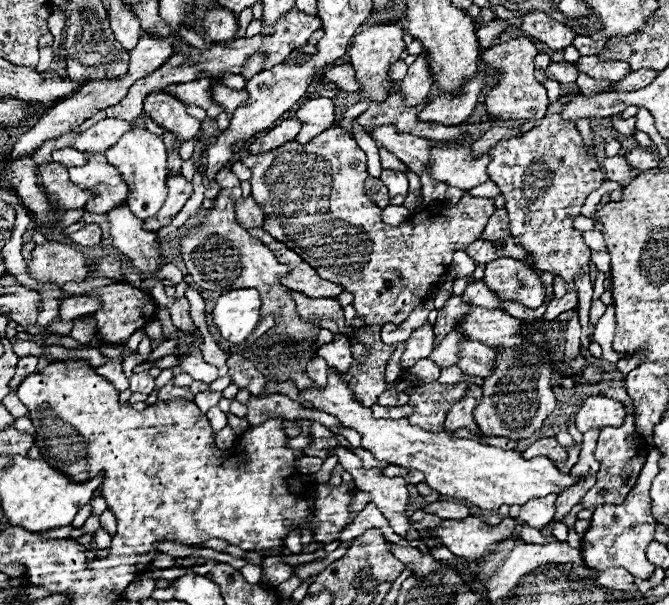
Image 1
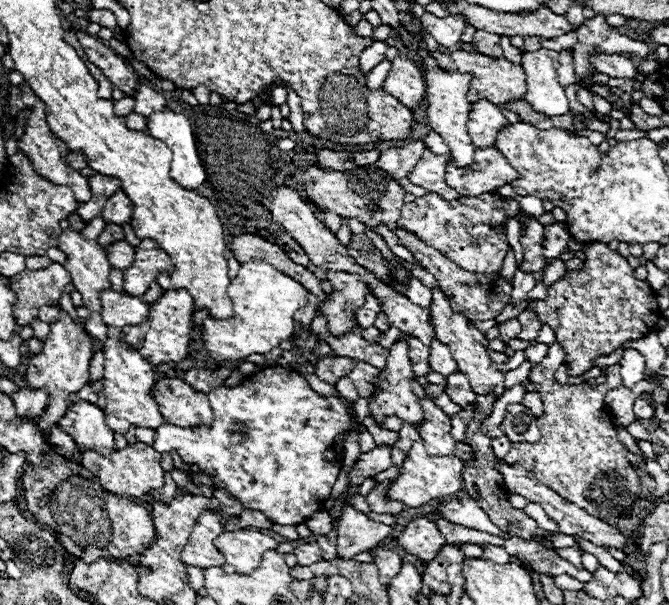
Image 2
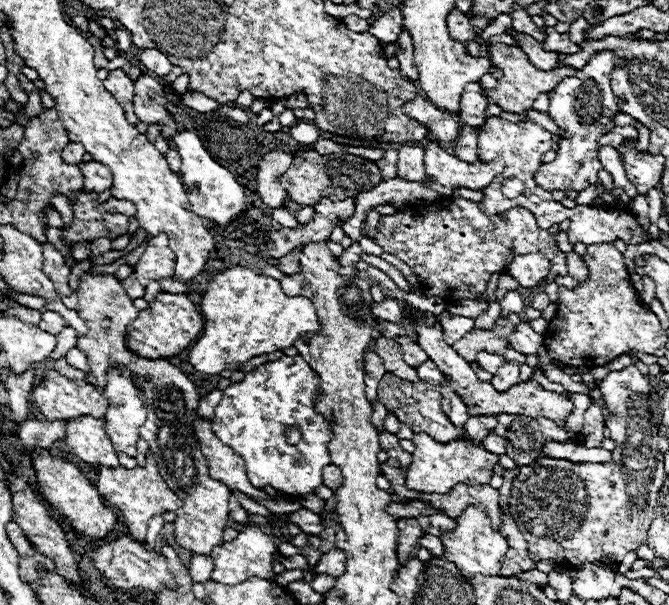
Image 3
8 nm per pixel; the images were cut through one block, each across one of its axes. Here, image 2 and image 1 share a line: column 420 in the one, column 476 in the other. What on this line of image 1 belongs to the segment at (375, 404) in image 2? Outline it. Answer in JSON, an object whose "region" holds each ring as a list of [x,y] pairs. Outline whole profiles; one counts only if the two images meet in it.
{"region":[[[530,344],[526,352],[498,350],[494,374],[484,378],[482,402],[474,410],[474,418],[486,436],[502,436],[508,440],[526,440],[542,426],[556,408],[556,398],[550,386],[552,370],[540,360],[540,350]]]}

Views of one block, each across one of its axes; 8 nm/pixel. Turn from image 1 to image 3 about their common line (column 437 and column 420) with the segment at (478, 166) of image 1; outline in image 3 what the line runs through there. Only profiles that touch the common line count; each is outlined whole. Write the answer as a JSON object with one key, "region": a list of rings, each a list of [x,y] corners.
{"region":[[[402,146],[398,150],[398,178],[404,178],[408,182],[420,182],[424,172],[424,150],[418,146]]]}

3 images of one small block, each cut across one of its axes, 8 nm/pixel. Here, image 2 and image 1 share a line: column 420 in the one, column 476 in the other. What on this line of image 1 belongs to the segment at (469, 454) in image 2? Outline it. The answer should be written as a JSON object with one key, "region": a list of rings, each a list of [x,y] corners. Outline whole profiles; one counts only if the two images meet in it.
{"region":[[[470,384],[468,394],[464,400],[460,400],[458,404],[454,404],[446,416],[446,424],[444,430],[446,432],[458,432],[458,430],[470,430],[472,434],[482,434],[476,420],[474,420],[474,408],[482,398],[482,390],[476,384]]]}

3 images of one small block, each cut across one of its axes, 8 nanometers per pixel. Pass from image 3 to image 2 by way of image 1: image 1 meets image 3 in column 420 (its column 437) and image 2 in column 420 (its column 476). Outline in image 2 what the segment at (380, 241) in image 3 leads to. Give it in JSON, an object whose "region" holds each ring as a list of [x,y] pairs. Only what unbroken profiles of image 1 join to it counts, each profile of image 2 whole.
{"region":[[[430,192],[422,198],[416,198],[410,204],[404,204],[400,226],[414,232],[424,244],[444,252],[450,260],[454,260],[456,264],[460,264],[460,268],[468,272],[500,272],[502,260],[508,252],[508,242],[504,232],[494,230],[490,224],[500,224],[506,218],[518,216],[518,202],[512,198],[496,198],[498,196],[494,194],[484,194],[458,200],[444,200],[442,196]]]}

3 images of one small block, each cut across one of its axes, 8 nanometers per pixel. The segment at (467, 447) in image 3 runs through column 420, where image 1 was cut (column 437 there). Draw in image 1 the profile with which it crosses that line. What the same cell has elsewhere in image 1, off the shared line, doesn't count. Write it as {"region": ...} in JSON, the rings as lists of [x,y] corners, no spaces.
{"region":[[[330,366],[328,384],[324,388],[312,382],[312,386],[300,390],[300,396],[302,400],[310,402],[312,408],[336,416],[342,426],[354,428],[362,436],[360,446],[370,450],[378,460],[420,470],[432,490],[450,498],[468,498],[470,504],[482,510],[496,510],[502,504],[522,506],[532,498],[560,494],[578,482],[570,474],[562,474],[554,462],[544,456],[524,460],[514,450],[478,444],[476,440],[460,440],[448,432],[426,432],[418,426],[412,426],[408,420],[376,420],[372,416],[372,408],[362,406],[354,398],[348,382],[342,380],[334,366]]]}

